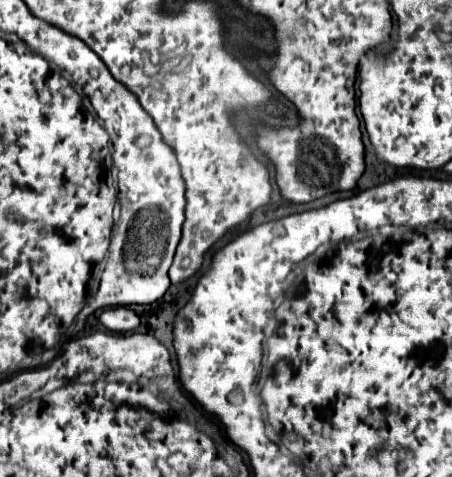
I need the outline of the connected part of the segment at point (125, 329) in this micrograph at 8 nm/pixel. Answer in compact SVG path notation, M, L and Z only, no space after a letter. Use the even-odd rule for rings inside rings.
M110 307L110 309L102 311L100 323L114 333L130 333L140 325L140 319L128 307Z

